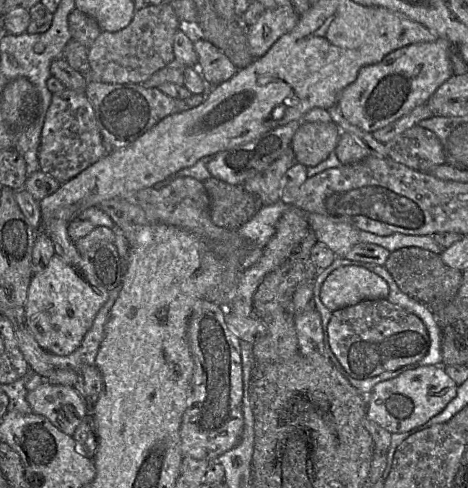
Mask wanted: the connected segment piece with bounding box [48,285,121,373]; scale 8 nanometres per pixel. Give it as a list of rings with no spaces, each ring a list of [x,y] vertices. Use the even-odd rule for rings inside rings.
[[[121,285],[109,291],[107,301],[98,311],[91,328],[85,334],[80,346],[67,356],[49,353],[48,362],[55,368],[71,369],[79,373],[84,366],[96,366],[95,359],[104,339],[105,326],[120,290]]]

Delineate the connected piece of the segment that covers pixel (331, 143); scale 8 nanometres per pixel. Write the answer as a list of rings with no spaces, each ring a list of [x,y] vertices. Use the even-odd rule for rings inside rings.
[[[333,121],[302,124],[291,142],[298,163],[313,167],[326,160],[335,151],[341,133]]]

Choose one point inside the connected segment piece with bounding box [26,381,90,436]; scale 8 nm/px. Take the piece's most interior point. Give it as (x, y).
(63, 406)

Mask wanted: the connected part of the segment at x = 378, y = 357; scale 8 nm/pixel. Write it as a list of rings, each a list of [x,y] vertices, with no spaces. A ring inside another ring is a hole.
[[[385,299],[363,300],[332,312],[327,326],[330,348],[344,371],[364,379],[420,361],[428,352],[430,338],[423,322],[412,312]]]

